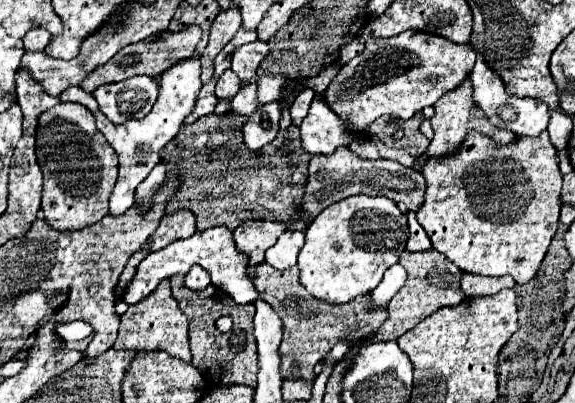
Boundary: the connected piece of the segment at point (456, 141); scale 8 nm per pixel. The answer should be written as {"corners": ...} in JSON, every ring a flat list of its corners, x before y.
{"corners":[[466,78,456,90,446,92,434,104,434,110,436,110,436,114,434,114,434,118,430,118,432,128,434,128,434,138,432,138,432,142,430,142,428,150,426,150,428,158,440,158,440,156,456,152,456,148,462,144,462,140,468,134,468,130,480,130,484,134,490,134,492,140,496,140,498,146,504,146,504,144,510,144,512,140,516,140,516,136,510,130,496,128,494,124,490,124,488,118,484,116,484,112,476,106,476,102,472,98,472,82,470,82,470,78]]}

